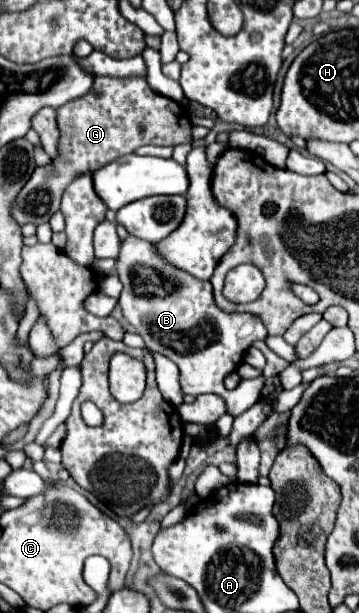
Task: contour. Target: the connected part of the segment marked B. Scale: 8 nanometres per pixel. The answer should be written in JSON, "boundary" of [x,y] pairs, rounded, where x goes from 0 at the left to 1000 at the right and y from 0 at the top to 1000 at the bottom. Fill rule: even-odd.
{"boundary":[[[368,383],[340,393],[323,445],[345,465],[334,485],[345,520],[384,540],[418,573],[446,576],[496,595],[513,641],[602,641],[624,651],[630,674],[646,680],[663,680],[724,651],[735,622],[669,622],[657,638],[635,638],[624,631],[624,615],[657,605],[696,560],[735,553],[747,543],[713,514],[613,507],[596,491],[585,458],[557,458],[518,442],[457,429],[435,413],[429,396]],[[457,458],[474,458],[474,475],[451,475]]]}

